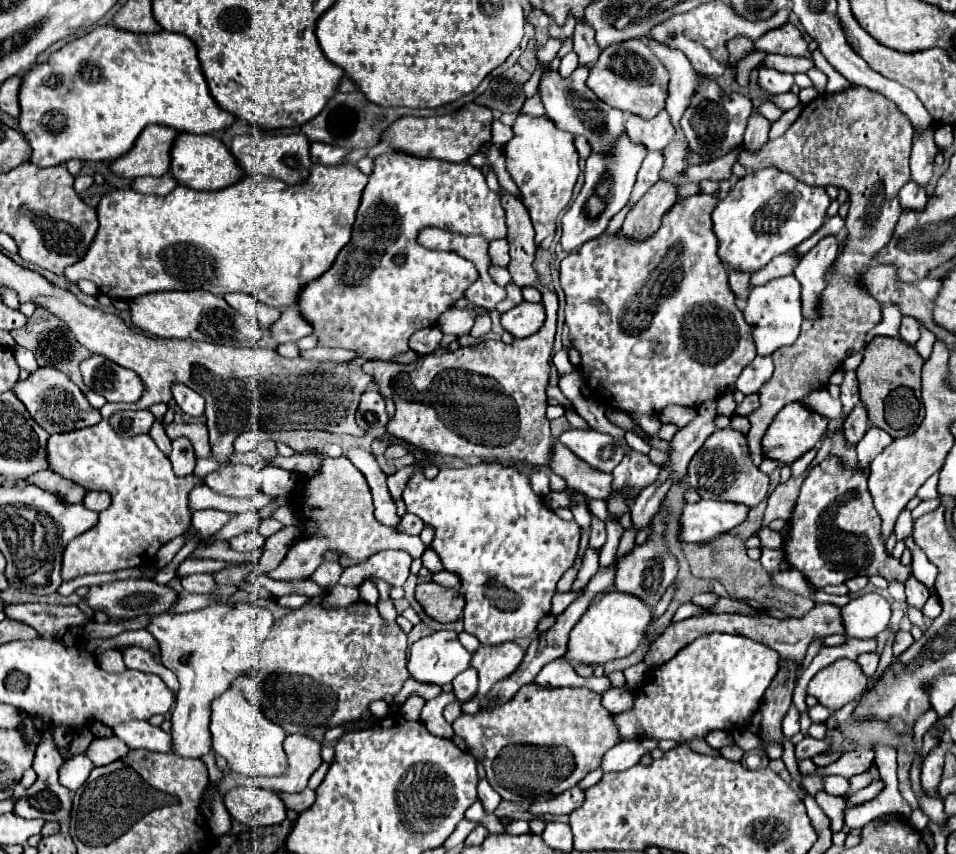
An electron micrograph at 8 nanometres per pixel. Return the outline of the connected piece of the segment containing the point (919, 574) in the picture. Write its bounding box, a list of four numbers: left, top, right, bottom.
[905,537,938,588]

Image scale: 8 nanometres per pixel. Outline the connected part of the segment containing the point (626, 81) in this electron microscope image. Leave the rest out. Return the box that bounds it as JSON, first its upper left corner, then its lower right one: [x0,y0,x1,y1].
[588,40,668,118]

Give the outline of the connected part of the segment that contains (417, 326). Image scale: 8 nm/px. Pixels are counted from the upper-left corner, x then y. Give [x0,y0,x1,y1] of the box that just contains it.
[296,152,508,360]

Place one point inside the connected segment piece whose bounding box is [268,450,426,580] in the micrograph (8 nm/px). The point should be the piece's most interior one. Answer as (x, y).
(337, 500)

